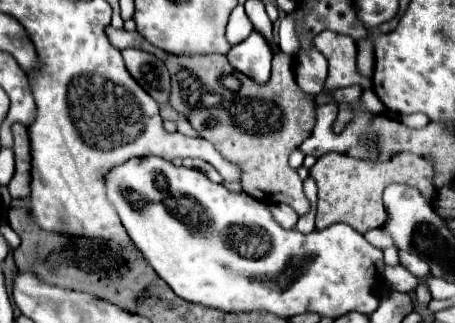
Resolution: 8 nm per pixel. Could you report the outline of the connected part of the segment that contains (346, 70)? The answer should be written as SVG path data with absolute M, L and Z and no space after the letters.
M322 31L318 37L314 37L314 47L328 59L324 93L352 85L362 85L364 89L372 87L372 81L368 77L360 77L356 71L356 43L352 37Z

